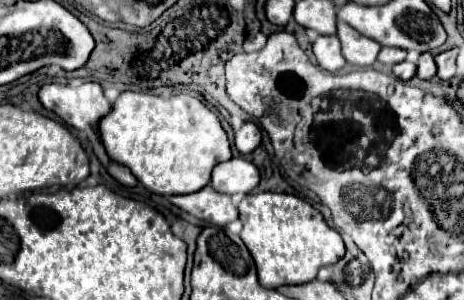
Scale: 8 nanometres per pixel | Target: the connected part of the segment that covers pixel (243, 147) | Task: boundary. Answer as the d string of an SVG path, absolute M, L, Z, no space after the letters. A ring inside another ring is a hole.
M252 121L242 123L242 127L236 131L234 143L236 143L236 147L238 147L238 151L242 155L254 151L260 145L260 131L258 131L258 127Z

